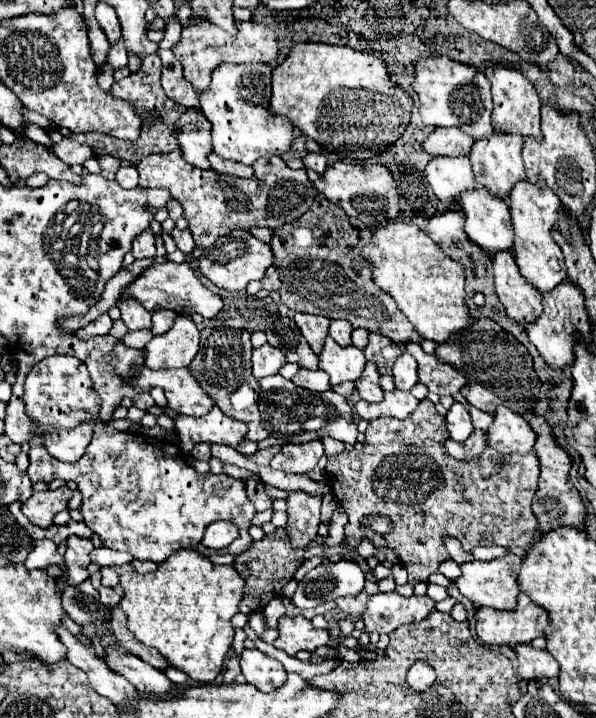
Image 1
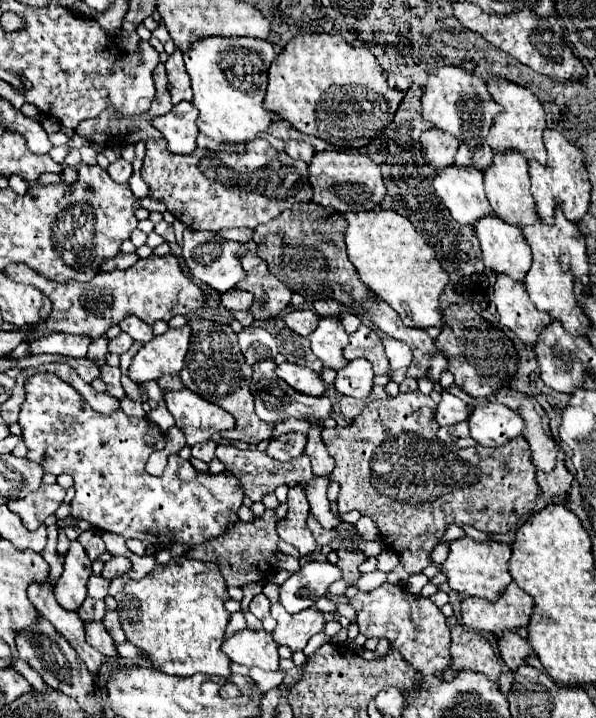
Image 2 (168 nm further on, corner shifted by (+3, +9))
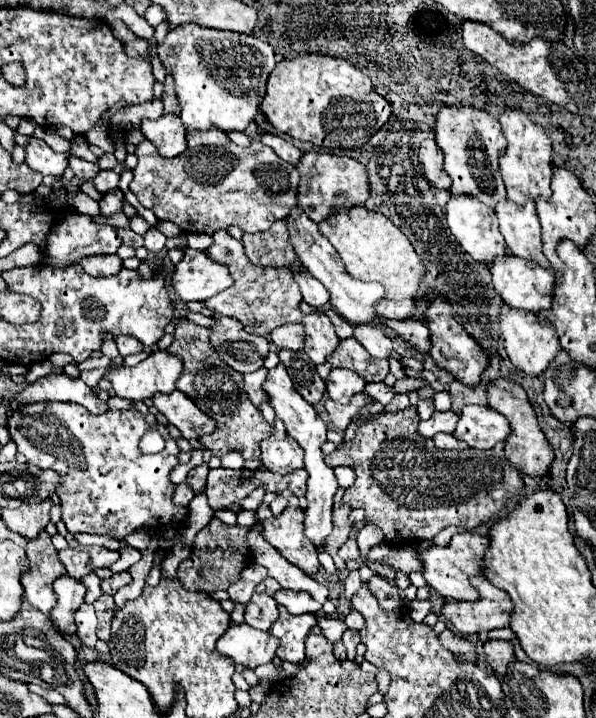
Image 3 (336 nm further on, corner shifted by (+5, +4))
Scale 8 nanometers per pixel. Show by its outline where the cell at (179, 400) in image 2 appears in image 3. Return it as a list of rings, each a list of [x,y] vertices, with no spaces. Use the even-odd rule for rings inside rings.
[[[173,390],[171,394],[155,394],[153,404],[187,440],[201,438],[217,428],[217,422],[201,412],[195,402],[179,390]]]

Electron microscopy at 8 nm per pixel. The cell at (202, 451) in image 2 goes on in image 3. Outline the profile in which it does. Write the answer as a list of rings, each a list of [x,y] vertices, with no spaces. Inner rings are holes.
[[[203,462],[195,468],[191,468],[189,476],[187,476],[187,482],[191,484],[191,488],[197,492],[201,492],[201,488],[205,488],[205,482],[207,482],[207,474],[209,474],[209,466]]]

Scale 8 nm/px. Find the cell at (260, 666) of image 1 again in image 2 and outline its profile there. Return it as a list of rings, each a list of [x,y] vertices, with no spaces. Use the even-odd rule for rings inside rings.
[[[243,629],[231,637],[227,637],[221,645],[221,651],[239,665],[245,667],[259,667],[265,671],[277,671],[279,667],[279,655],[277,655],[277,643],[273,641],[271,633],[265,633],[263,629]]]

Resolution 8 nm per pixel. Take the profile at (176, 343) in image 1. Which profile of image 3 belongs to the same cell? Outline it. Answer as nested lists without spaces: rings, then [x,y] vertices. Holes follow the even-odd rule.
[[[157,350],[137,366],[111,370],[105,374],[105,378],[111,380],[113,390],[119,398],[145,400],[157,392],[173,392],[181,370],[183,362],[177,358],[177,354]]]

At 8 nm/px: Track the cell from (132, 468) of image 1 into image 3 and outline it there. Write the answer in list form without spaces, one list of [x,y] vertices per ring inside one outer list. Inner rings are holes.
[[[37,402],[37,404],[29,404],[29,406],[25,406],[25,408],[17,410],[17,412],[13,412],[13,414],[9,416],[7,428],[9,428],[11,438],[13,438],[15,444],[17,444],[17,450],[27,458],[29,464],[33,464],[33,466],[37,466],[37,468],[51,468],[51,470],[55,470],[55,472],[61,476],[61,486],[57,486],[57,496],[61,498],[61,506],[63,506],[63,522],[65,522],[65,526],[67,526],[67,530],[69,530],[71,534],[77,534],[77,532],[107,534],[107,536],[117,538],[117,540],[123,540],[125,536],[133,534],[133,532],[137,532],[137,530],[149,530],[149,532],[153,532],[153,534],[163,534],[165,528],[169,528],[169,526],[179,526],[179,524],[185,522],[185,518],[189,516],[189,508],[187,508],[187,506],[175,506],[175,504],[173,504],[175,484],[169,480],[171,470],[179,464],[179,460],[177,460],[179,448],[177,448],[175,440],[169,436],[169,432],[167,432],[165,426],[161,426],[161,424],[147,424],[145,418],[143,418],[143,414],[141,414],[139,410],[107,410],[105,414],[93,416],[93,414],[89,414],[89,412],[87,412],[83,406],[79,406],[79,404],[71,404],[71,402],[45,402],[45,404],[41,404],[41,402]],[[149,430],[157,430],[157,432],[163,436],[163,440],[165,440],[165,448],[163,448],[159,454],[141,454],[139,448],[137,448],[137,440],[139,440],[145,432],[149,432]]]

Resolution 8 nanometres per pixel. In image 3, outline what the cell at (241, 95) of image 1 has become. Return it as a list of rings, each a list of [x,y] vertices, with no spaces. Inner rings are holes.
[[[195,24],[169,30],[165,42],[159,44],[159,58],[175,78],[181,120],[187,128],[195,130],[209,130],[215,126],[223,132],[245,132],[259,114],[267,78],[275,68],[271,44],[249,34],[221,32]]]

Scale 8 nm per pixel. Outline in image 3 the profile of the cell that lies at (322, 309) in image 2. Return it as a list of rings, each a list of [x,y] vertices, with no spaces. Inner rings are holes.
[[[301,270],[301,272],[295,272],[295,280],[301,288],[301,294],[303,294],[303,300],[313,306],[315,310],[325,310],[327,304],[329,304],[329,292],[325,290],[325,286],[315,280],[307,270]]]

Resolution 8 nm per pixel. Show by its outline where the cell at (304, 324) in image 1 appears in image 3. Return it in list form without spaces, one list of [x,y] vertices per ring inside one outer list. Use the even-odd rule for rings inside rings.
[[[285,324],[271,332],[271,342],[277,344],[279,348],[289,348],[289,350],[301,350],[303,338],[305,338],[305,328],[301,324]]]

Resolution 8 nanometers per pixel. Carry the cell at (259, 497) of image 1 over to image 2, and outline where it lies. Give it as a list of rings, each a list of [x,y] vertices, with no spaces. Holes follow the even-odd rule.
[[[223,443],[223,445],[217,447],[215,457],[225,465],[227,473],[231,473],[233,477],[239,479],[245,497],[249,497],[251,501],[261,501],[261,497],[265,493],[273,493],[273,489],[277,489],[279,485],[289,485],[289,483],[307,485],[313,477],[311,475],[311,463],[309,463],[309,457],[305,453],[299,455],[297,459],[293,459],[293,461],[279,463],[279,461],[271,459],[267,453],[261,453],[261,451],[255,451],[255,449],[237,449],[237,447]]]

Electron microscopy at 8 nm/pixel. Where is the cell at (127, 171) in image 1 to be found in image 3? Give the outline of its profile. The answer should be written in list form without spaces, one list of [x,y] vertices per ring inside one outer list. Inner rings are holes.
[[[99,170],[99,174],[93,178],[93,184],[99,192],[109,192],[119,186],[119,174],[113,170]]]

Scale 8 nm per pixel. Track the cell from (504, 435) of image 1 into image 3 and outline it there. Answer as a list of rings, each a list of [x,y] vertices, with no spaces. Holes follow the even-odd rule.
[[[469,404],[461,410],[461,418],[453,434],[459,440],[465,440],[471,448],[489,450],[497,442],[505,442],[505,438],[511,434],[511,426],[497,410]]]

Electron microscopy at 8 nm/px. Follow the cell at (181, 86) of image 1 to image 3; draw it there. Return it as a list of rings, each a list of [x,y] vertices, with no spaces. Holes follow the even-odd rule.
[[[167,74],[167,78],[165,78],[165,90],[163,90],[161,100],[165,104],[165,114],[169,114],[169,112],[179,114],[181,106],[177,106],[177,94],[173,90],[173,76],[171,74]]]

